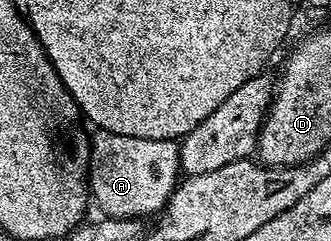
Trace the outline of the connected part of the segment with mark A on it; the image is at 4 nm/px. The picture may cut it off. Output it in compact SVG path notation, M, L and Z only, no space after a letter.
M102 130L91 136L91 170L89 173L89 196L100 208L104 217L112 220L144 218L150 212L158 213L175 191L181 179L179 167L179 145L173 140L153 138L129 138L129 134L113 134Z

